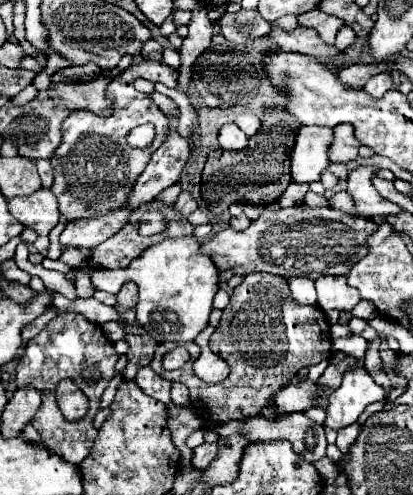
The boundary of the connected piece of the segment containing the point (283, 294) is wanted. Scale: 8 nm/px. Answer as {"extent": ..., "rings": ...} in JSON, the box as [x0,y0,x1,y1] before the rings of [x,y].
{"extent":[149,273,331,423],"rings":[[[249,273],[243,283],[233,289],[229,305],[223,309],[223,319],[209,339],[209,347],[231,367],[225,381],[205,385],[193,373],[193,361],[199,355],[195,343],[187,343],[191,361],[177,371],[163,371],[159,365],[159,351],[149,363],[159,375],[169,381],[181,381],[191,391],[191,409],[203,421],[225,423],[229,419],[257,417],[265,409],[275,393],[289,385],[303,367],[311,367],[331,357],[331,333],[325,313],[317,305],[297,305],[293,301],[287,279],[281,275]]]}

